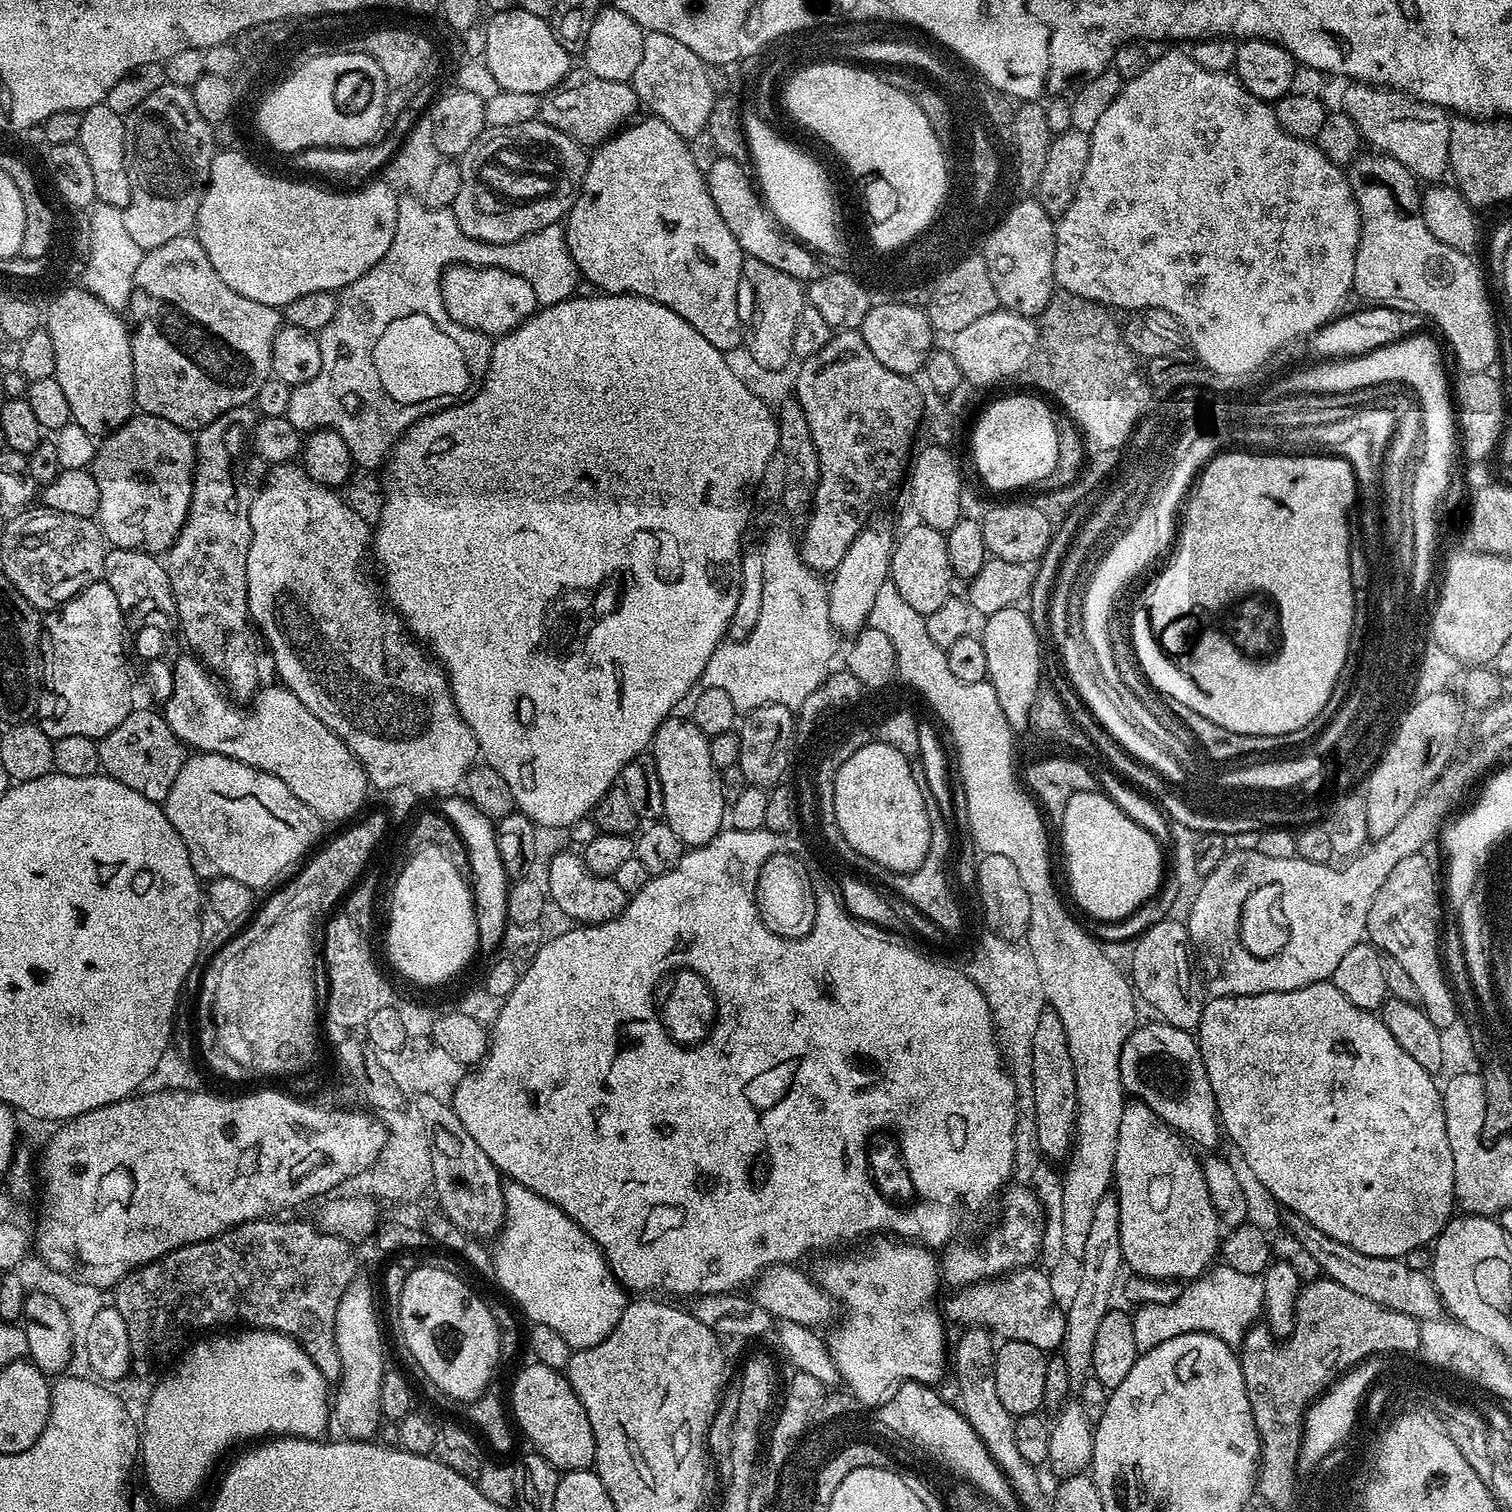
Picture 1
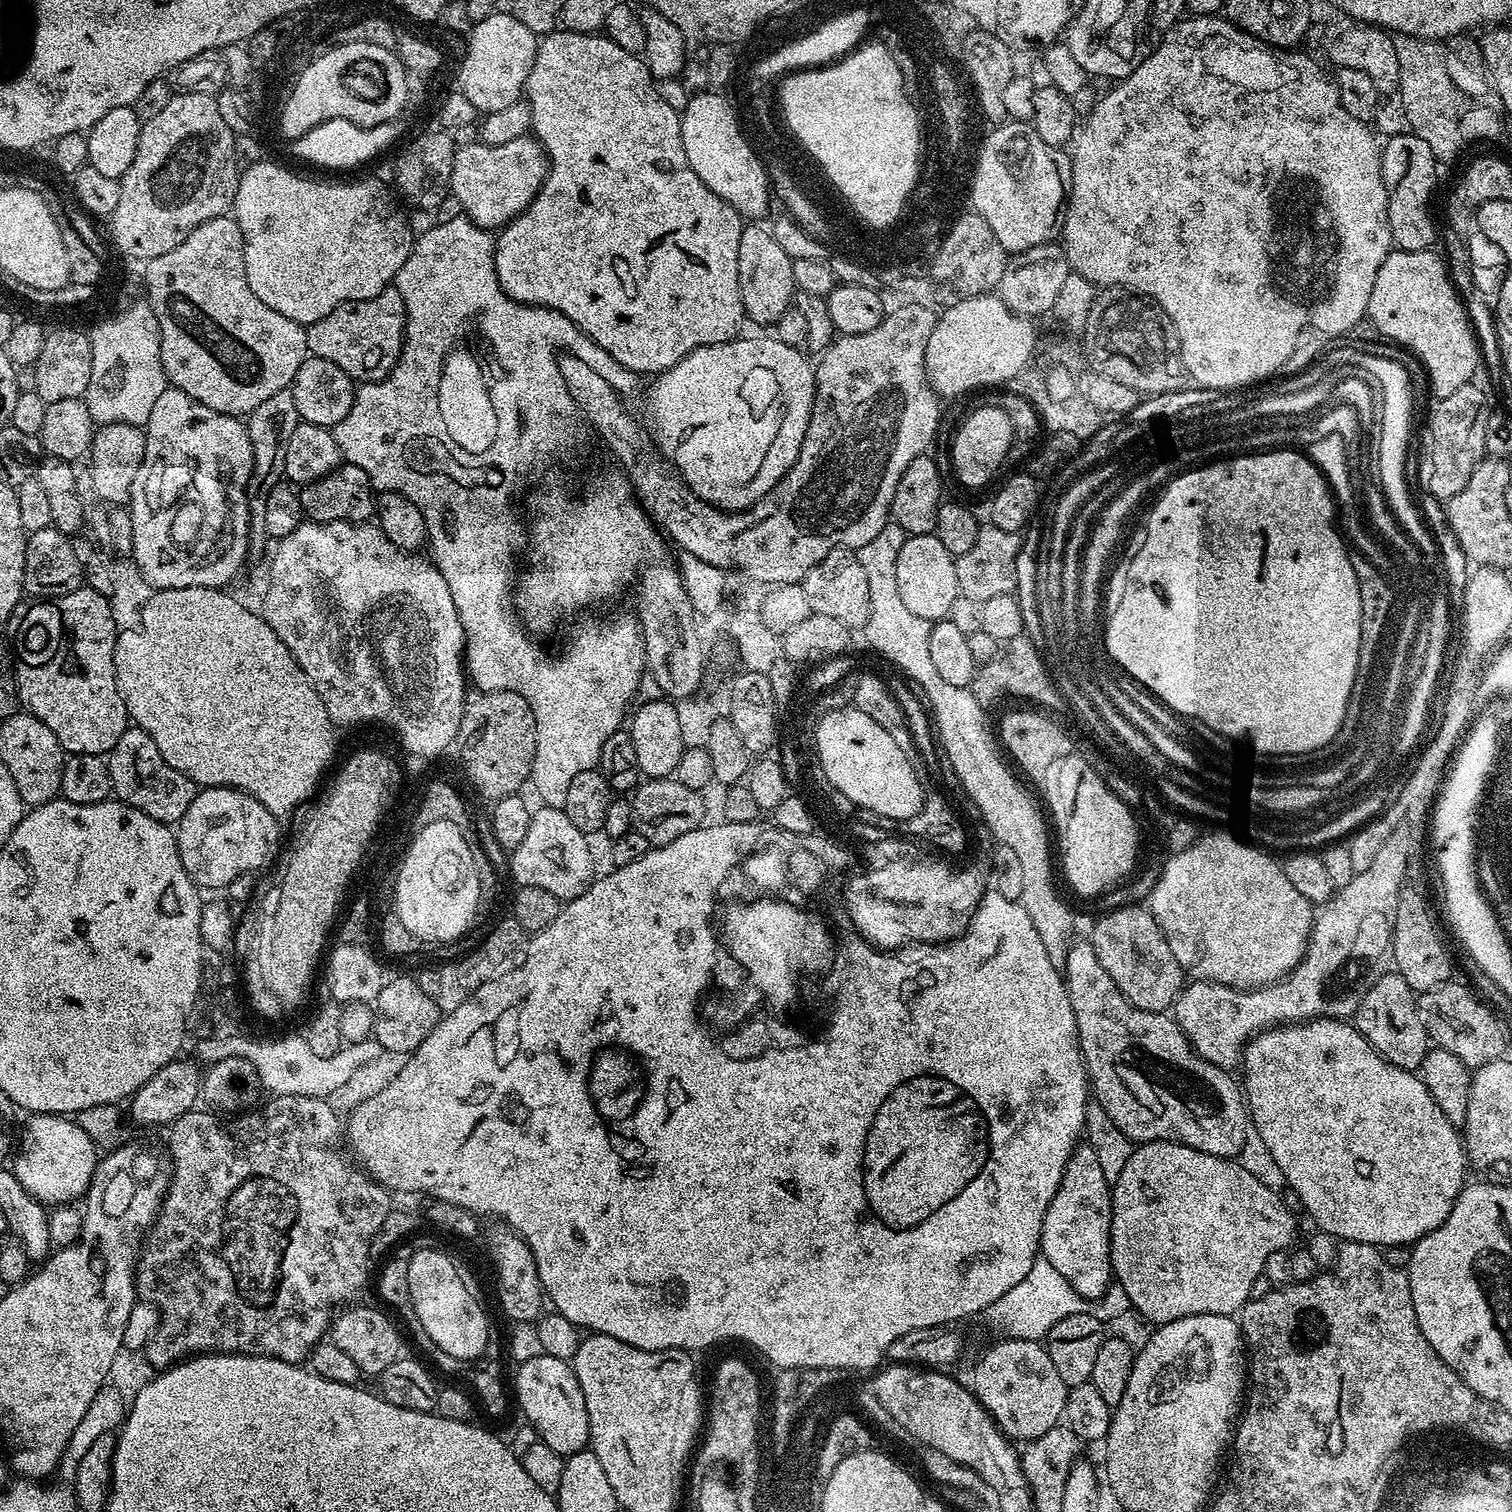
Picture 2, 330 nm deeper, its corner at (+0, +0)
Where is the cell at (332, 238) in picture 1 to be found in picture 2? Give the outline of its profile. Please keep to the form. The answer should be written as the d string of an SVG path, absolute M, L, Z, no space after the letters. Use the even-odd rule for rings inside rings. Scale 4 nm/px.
M264 158L259 164L250 165L243 169L240 181L236 187L236 197L232 203L232 212L242 230L242 242L244 243L244 261L246 262L246 282L250 282L250 290L270 306L270 310L278 310L278 314L286 314L294 322L302 325L318 322L318 318L326 318L330 310L342 306L351 300L365 300L374 298L384 288L389 287L395 281L398 270L402 270L402 262L412 253L414 243L414 231L408 225L402 209L396 205L397 197L393 189L388 188L380 180L360 180L357 184L319 184L316 180L307 180L280 164L271 164L268 158Z

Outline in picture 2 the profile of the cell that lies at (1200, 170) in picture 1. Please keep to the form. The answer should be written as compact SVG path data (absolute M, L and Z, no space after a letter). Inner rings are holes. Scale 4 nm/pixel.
M1220 14L1214 16L1189 15L1172 25L1172 29L1165 34L1156 49L1130 75L1124 77L1115 86L1109 87L1112 89L1105 96L1101 95L1097 99L1096 105L1088 113L1075 137L1076 149L1071 149L1070 152L1072 175L1066 207L1062 213L1062 247L1064 257L1068 259L1069 269L1101 289L1123 288L1133 294L1143 294L1157 308L1163 310L1170 318L1170 322L1174 322L1176 333L1180 339L1182 362L1186 362L1186 370L1193 378L1204 370L1205 367L1202 365L1204 358L1210 358L1210 360L1212 358L1236 358L1236 362L1242 362L1242 366L1250 366L1248 370L1260 370L1271 377L1287 365L1291 356L1297 355L1296 343L1300 340L1300 332L1306 331L1307 328L1313 328L1314 331L1321 332L1324 336L1340 336L1343 332L1350 331L1360 319L1363 321L1367 317L1370 290L1374 290L1374 278L1378 278L1378 266L1382 266L1382 262L1386 262L1389 252L1394 248L1390 234L1390 222L1388 221L1386 186L1382 182L1382 174L1380 173L1381 145L1379 143L1376 145L1377 137L1374 135L1373 129L1365 121L1354 119L1350 110L1346 110L1346 106L1342 106L1335 79L1330 78L1329 73L1327 76L1306 53L1300 51L1304 50L1275 52L1269 45L1251 36L1249 32L1235 28L1229 20L1225 20Z

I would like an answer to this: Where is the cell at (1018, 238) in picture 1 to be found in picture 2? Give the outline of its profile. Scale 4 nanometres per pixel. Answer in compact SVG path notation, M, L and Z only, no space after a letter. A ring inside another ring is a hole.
M1004 122L993 129L987 137L987 147L981 160L975 187L975 207L987 219L994 238L1002 242L1009 254L1022 254L1034 246L1051 244L1062 228L1062 213L1066 207L1068 188L1066 178L1072 175L1072 161L1067 151L1046 146L1038 138L1036 129L1028 122Z

